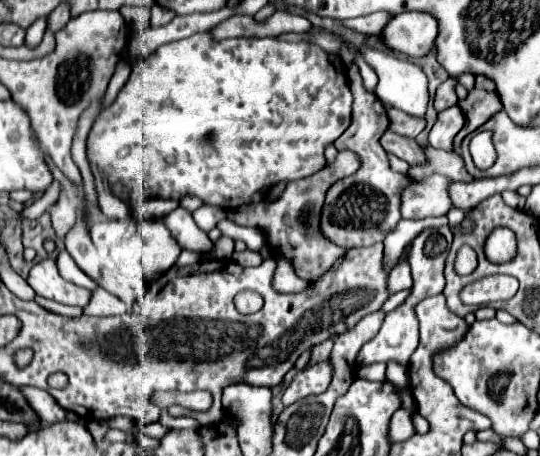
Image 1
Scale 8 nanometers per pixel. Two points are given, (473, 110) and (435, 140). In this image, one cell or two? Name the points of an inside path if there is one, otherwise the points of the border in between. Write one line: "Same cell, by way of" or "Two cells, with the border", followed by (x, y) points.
Two cells, with the border (453, 151), (454, 137), (462, 130), (462, 127), (465, 123), (463, 111), (456, 104)

